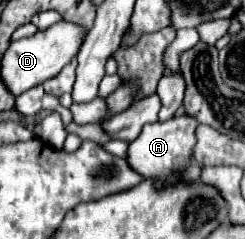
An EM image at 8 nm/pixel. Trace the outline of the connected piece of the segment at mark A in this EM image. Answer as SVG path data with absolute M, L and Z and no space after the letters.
M174 116L166 122L154 122L146 124L142 134L130 142L128 148L128 162L134 170L138 170L144 178L156 178L158 182L166 182L170 174L182 172L190 166L192 148L196 144L196 128L198 120L196 116Z

